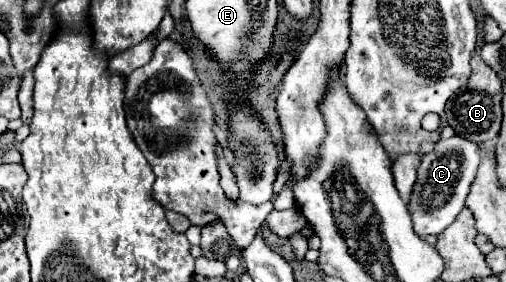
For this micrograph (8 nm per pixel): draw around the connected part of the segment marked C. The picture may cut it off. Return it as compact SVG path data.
M453 136L437 142L433 152L421 158L417 184L413 186L413 196L409 204L413 228L419 236L425 238L429 234L441 234L457 218L457 214L465 208L465 200L477 176L479 162L481 162L481 144L471 142L463 136Z

